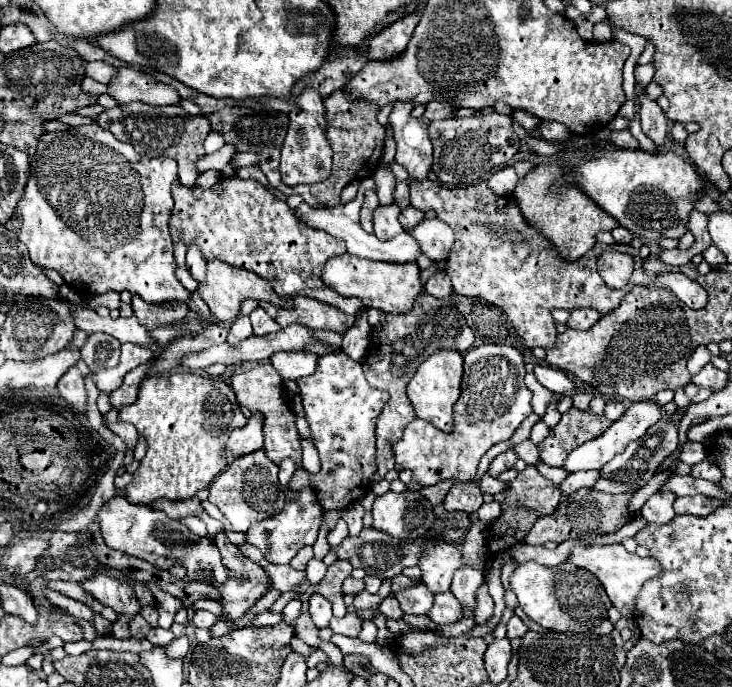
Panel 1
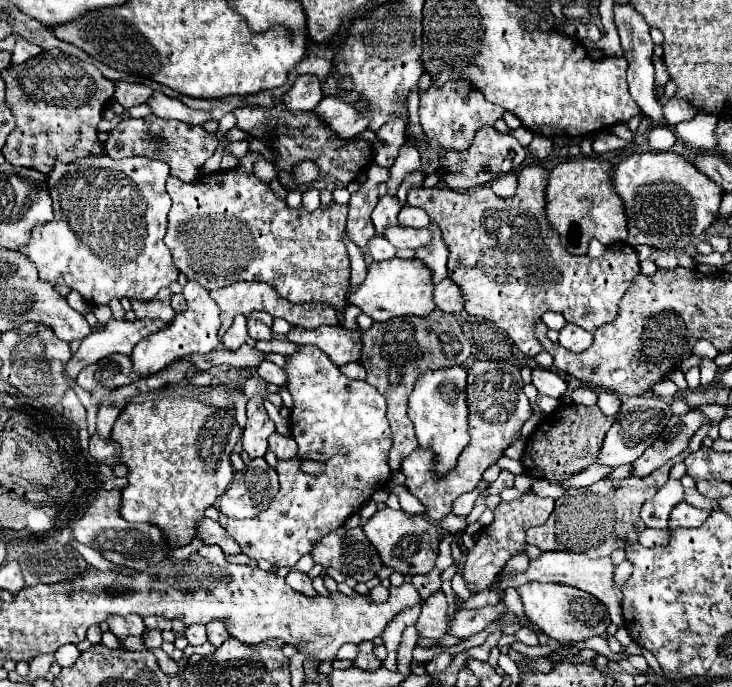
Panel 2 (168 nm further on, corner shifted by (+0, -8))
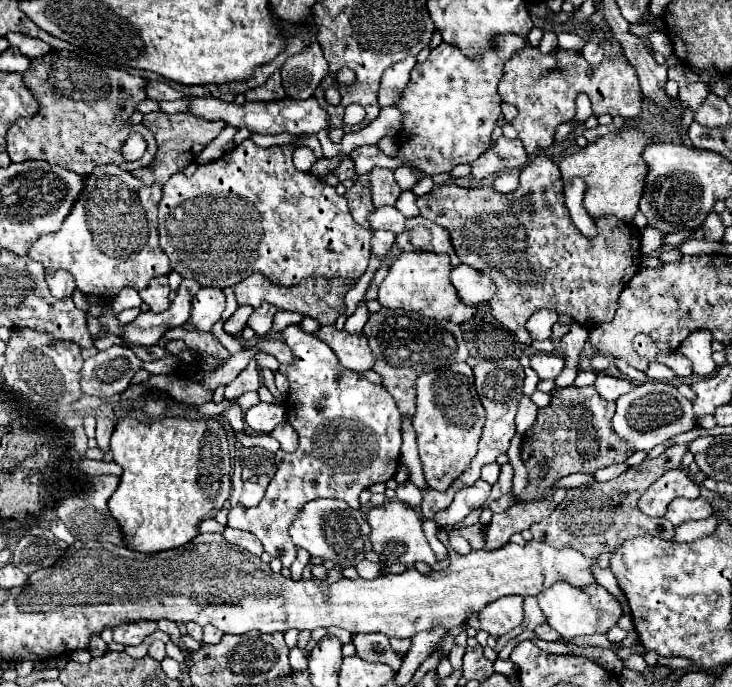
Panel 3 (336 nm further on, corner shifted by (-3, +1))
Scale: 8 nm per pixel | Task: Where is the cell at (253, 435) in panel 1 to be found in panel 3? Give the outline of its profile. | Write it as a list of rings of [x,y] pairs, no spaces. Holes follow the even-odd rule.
[[[260,402],[260,404],[252,406],[244,414],[244,420],[246,420],[246,424],[256,434],[262,434],[262,432],[272,432],[276,424],[280,424],[282,420],[286,420],[286,414],[284,414],[284,408],[282,406],[274,406],[274,404]]]

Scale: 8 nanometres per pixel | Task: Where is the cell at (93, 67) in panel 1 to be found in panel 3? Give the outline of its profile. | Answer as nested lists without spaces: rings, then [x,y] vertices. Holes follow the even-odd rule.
[[[148,82],[146,84],[146,96],[150,98],[150,100],[156,100],[156,102],[160,102],[160,100],[178,100],[178,98],[182,98],[184,94],[180,94],[180,92],[176,92],[174,88],[170,88],[166,82]]]

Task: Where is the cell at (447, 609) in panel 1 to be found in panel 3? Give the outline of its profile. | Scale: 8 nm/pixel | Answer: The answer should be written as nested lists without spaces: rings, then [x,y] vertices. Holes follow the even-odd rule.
[[[520,596],[500,598],[490,602],[484,610],[480,610],[480,628],[492,636],[504,636],[512,628],[522,622],[522,602]]]

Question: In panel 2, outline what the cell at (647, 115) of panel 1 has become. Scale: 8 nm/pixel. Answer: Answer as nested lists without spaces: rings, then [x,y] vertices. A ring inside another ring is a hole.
[[[615,1],[615,7],[613,9],[615,9],[615,25],[617,25],[617,31],[619,31],[619,37],[621,37],[621,45],[625,49],[625,59],[629,63],[627,83],[629,83],[631,97],[637,101],[637,105],[641,107],[641,111],[649,119],[653,119],[655,123],[661,123],[663,121],[663,111],[661,111],[661,107],[657,103],[655,89],[653,89],[655,71],[653,71],[653,65],[651,65],[653,41],[651,41],[651,35],[649,35],[649,25],[645,23],[645,19],[637,13],[637,9],[631,3],[617,3]]]

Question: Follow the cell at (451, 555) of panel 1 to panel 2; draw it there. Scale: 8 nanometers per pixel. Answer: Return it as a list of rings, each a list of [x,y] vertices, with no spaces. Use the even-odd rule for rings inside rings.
[[[385,507],[363,525],[363,531],[377,549],[385,567],[391,567],[393,571],[399,571],[403,575],[429,573],[435,567],[435,559],[439,553],[439,529],[431,525],[423,515],[409,515],[401,509],[393,511]]]

